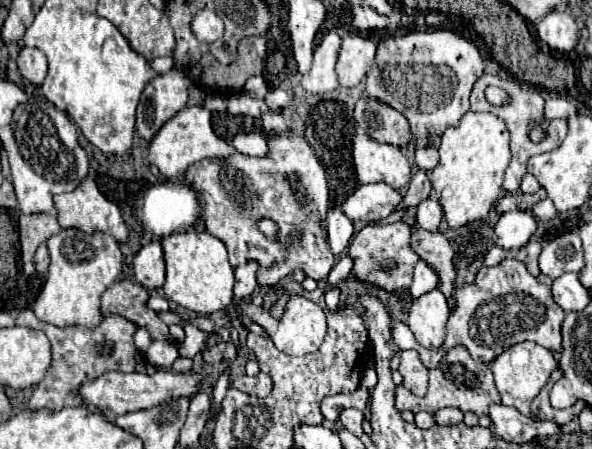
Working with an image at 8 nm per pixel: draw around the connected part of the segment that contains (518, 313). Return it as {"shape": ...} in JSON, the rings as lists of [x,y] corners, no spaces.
{"shape":[[[506,257],[496,267],[482,267],[476,273],[474,283],[456,285],[454,299],[456,303],[448,319],[446,337],[438,349],[426,349],[418,345],[404,321],[392,323],[394,345],[400,349],[416,349],[428,369],[436,369],[438,361],[456,345],[466,345],[470,355],[484,365],[492,363],[502,351],[522,341],[540,343],[554,353],[562,351],[560,325],[564,321],[564,311],[552,299],[550,287],[538,283],[536,277],[532,277],[526,267],[514,257]]]}

